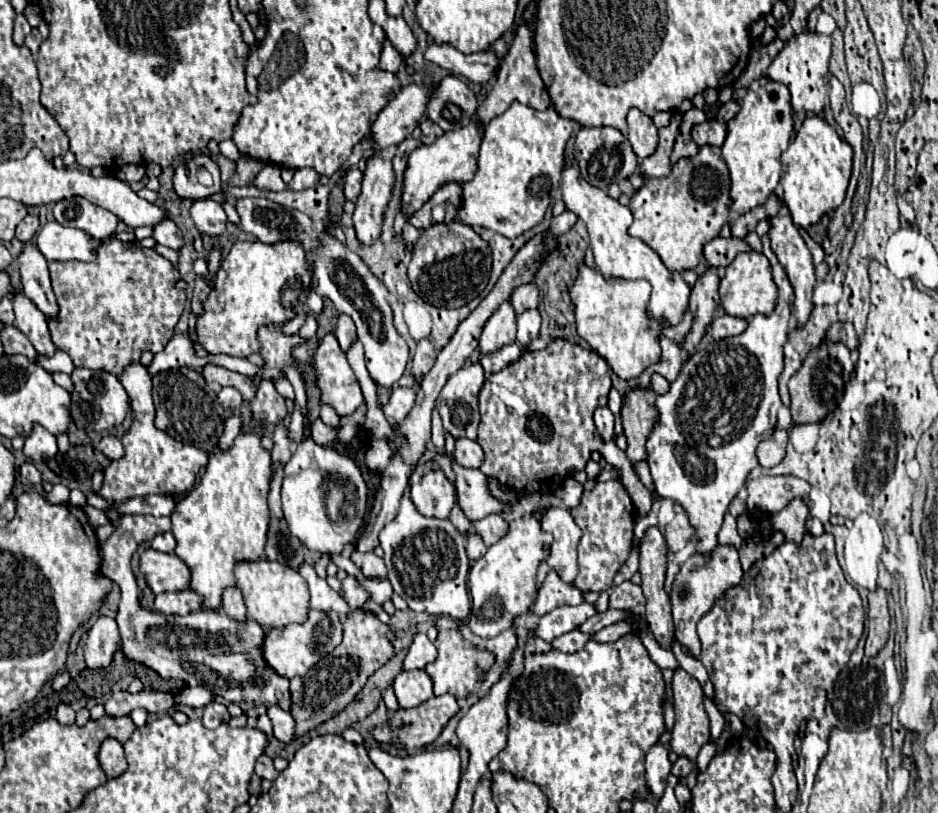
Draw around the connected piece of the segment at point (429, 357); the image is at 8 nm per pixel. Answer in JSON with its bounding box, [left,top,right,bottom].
[413,336,437,384]

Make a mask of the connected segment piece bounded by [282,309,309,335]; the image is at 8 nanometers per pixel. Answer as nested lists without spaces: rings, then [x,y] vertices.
[[[307,309],[297,313],[295,318],[291,319],[289,322],[285,323],[284,326],[282,326],[282,331],[287,335],[296,333],[303,325],[308,314],[309,311]]]

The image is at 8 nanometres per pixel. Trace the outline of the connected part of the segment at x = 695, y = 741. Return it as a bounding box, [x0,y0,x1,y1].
[671,668,709,762]

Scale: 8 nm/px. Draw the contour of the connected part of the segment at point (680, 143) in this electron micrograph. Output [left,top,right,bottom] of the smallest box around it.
[671,122,699,164]

